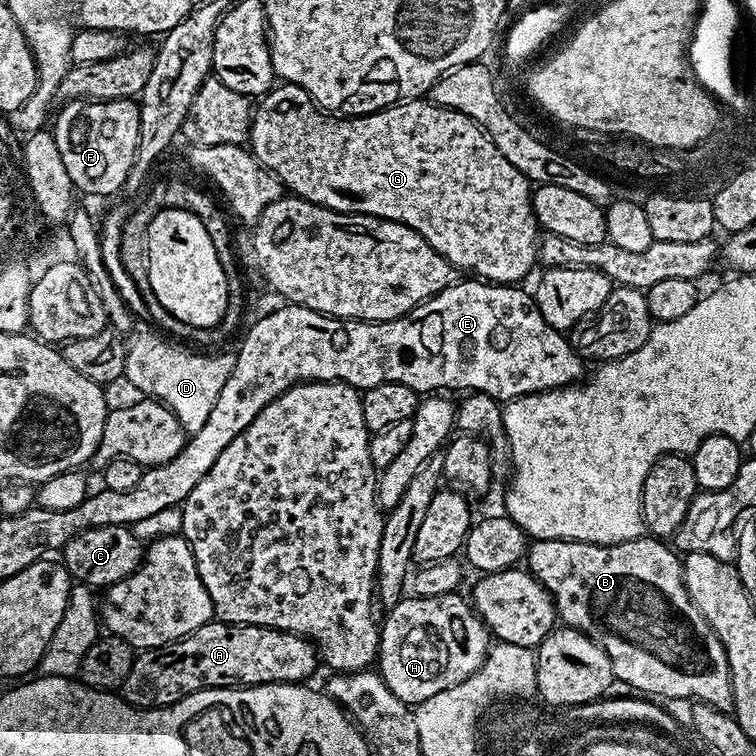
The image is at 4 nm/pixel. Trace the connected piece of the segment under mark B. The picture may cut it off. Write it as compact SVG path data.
M641 538L630 542L622 542L621 544L587 544L581 540L532 540L526 553L526 568L527 571L532 573L532 577L552 595L552 601L556 604L556 615L559 623L563 627L576 628L580 632L585 632L611 659L611 670L615 681L619 683L621 681L636 689L633 691L648 696L662 696L670 700L694 697L708 703L708 706L711 706L713 711L725 714L731 713L734 710L733 694L725 647L722 646L722 642L706 622L706 618L702 618L698 606L694 606L694 602L686 590L684 585L684 565L681 557L671 547L668 549L664 544L667 543L660 538Z

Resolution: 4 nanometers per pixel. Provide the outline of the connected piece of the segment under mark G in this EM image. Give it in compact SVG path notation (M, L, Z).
M287 82L273 87L272 91L259 101L259 104L252 118L250 151L261 166L280 179L281 185L291 195L321 204L323 208L332 208L336 212L360 212L363 216L377 216L383 220L393 220L410 226L430 247L438 250L438 254L442 254L442 258L449 260L461 273L471 274L485 282L516 286L521 283L520 279L532 267L537 267L538 235L536 236L536 232L538 233L538 225L532 209L533 185L517 168L510 166L506 158L502 158L498 146L494 146L494 142L484 133L484 129L479 128L466 114L456 112L453 108L443 108L433 104L431 99L419 98L395 103L391 107L382 108L378 112L365 116L337 118L335 115L321 111L306 89Z

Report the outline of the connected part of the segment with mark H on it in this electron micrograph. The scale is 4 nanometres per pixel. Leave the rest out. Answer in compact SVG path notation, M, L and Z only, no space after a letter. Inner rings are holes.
M459 591L450 594L442 594L441 596L418 596L415 594L405 595L392 608L387 609L388 617L382 620L380 630L380 650L378 653L378 671L380 677L386 682L386 686L390 686L390 690L394 690L394 694L398 694L398 698L402 698L402 702L406 702L409 706L421 704L426 698L434 698L434 694L442 694L442 690L450 690L450 686L458 686L458 682L462 682L466 678L470 678L470 674L474 674L484 664L484 660L488 656L490 647L490 633L483 620L476 615L471 603L467 599L460 597Z

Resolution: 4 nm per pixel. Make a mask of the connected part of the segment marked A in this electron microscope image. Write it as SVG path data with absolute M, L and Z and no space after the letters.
M213 622L160 648L141 651L122 686L122 695L137 708L178 702L203 688L239 688L253 684L299 684L316 668L318 649L313 641L257 624Z

